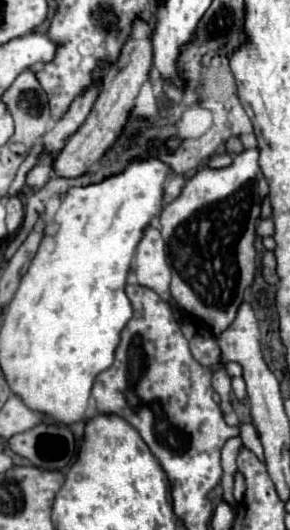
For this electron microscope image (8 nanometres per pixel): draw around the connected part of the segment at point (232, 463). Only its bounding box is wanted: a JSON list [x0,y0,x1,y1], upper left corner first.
[220,437,242,511]

